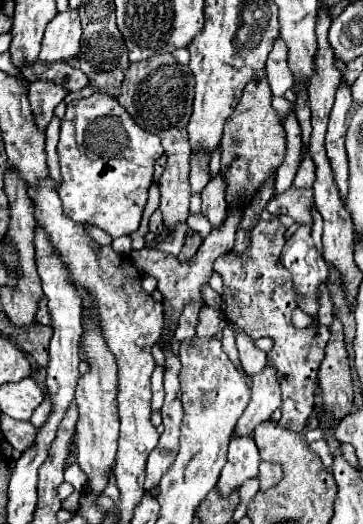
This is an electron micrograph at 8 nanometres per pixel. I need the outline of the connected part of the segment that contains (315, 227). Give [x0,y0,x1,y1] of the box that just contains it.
[312,206,323,254]

